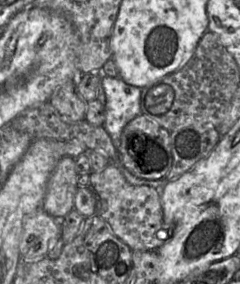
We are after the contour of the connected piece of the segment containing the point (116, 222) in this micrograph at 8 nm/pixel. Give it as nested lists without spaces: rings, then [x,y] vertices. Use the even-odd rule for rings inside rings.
[[[115,163],[90,173],[90,187],[97,197],[97,214],[131,250],[157,252],[169,240],[170,227],[164,222],[159,189],[130,184]]]

